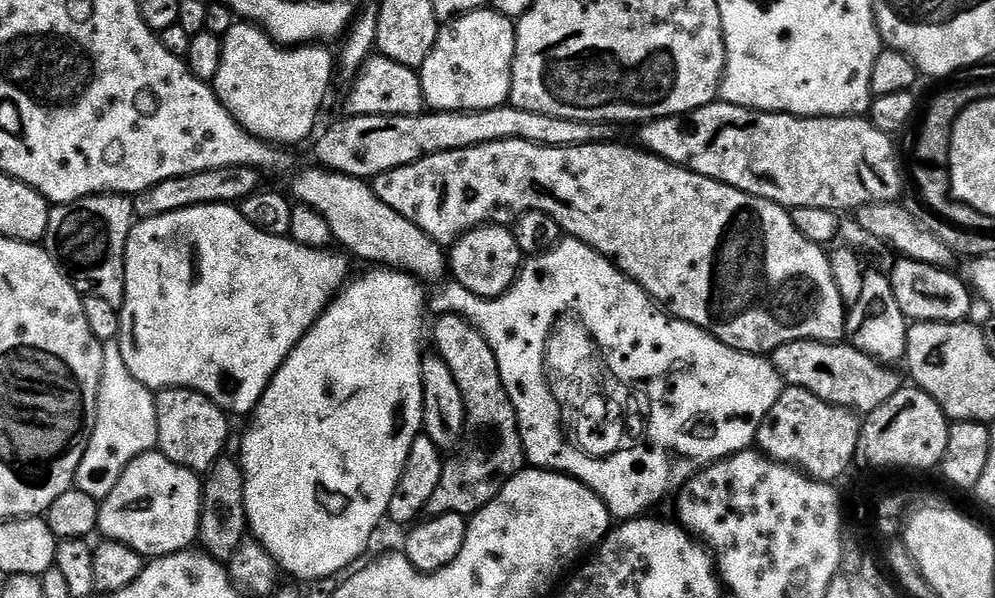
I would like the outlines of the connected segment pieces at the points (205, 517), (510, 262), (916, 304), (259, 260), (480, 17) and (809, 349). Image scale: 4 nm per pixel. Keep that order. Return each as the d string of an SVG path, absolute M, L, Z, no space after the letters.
M231 455L219 456L202 480L200 503L200 535L198 544L209 556L228 562L238 550L249 531L246 502L244 501L244 472Z
M508 226L473 228L450 248L450 272L455 283L485 298L495 298L508 291L520 275L521 267L522 253L516 233Z
M907 258L897 259L890 271L892 293L909 321L918 324L959 324L967 321L972 312L973 293L969 285L964 284L951 271L935 268L932 264L923 264Z
M231 204L194 206L186 210L178 210L174 214L162 214L145 220L137 219L130 230L130 238L126 242L126 258L124 259L126 294L123 305L119 309L120 332L118 339L122 358L126 362L126 367L130 369L130 374L134 374L134 378L138 378L138 382L142 382L147 388L153 390L195 388L196 391L206 394L206 398L210 398L228 414L255 412L256 404L262 398L264 391L268 389L268 383L272 381L276 371L284 365L296 343L316 325L317 318L336 299L349 279L349 257L343 251L332 251L328 248L302 246L288 236L262 234L262 230L258 230L254 226L250 226L250 222L246 222L239 207Z
M491 10L471 12L458 16L441 27L436 45L430 50L426 62L418 69L424 103L437 112L481 112L509 103L512 94L512 63L516 53L516 24L507 16Z
M795 340L771 353L772 365L780 372L785 385L810 390L818 398L840 408L851 408L860 414L872 412L902 386L895 367L881 363L848 342L824 344L820 340Z

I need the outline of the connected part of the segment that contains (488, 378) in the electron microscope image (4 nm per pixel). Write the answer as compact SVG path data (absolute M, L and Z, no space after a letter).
M441 316L435 321L436 329L432 336L436 339L435 351L450 366L450 374L458 382L464 399L464 409L468 412L468 421L464 424L464 435L459 445L457 456L449 455L444 461L442 478L438 482L438 490L434 490L433 496L426 509L429 517L441 516L442 514L458 514L465 518L471 518L485 508L491 500L500 493L502 486L510 478L514 478L526 467L524 458L524 447L520 437L520 427L514 406L502 386L502 378L498 370L498 362L494 358L494 350L486 342L486 338L469 320L462 316Z

